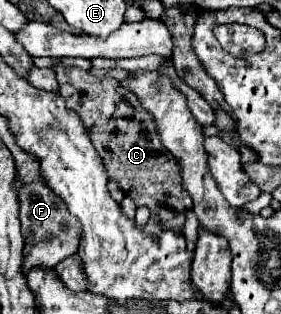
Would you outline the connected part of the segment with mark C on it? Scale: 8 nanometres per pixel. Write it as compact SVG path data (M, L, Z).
M57 66L55 72L59 80L59 94L65 98L67 108L75 110L83 120L107 174L123 188L125 196L133 198L137 208L147 206L149 212L159 218L163 230L183 234L193 200L183 188L179 162L159 140L151 112L145 110L139 98L115 78L95 78L87 70L63 66Z

